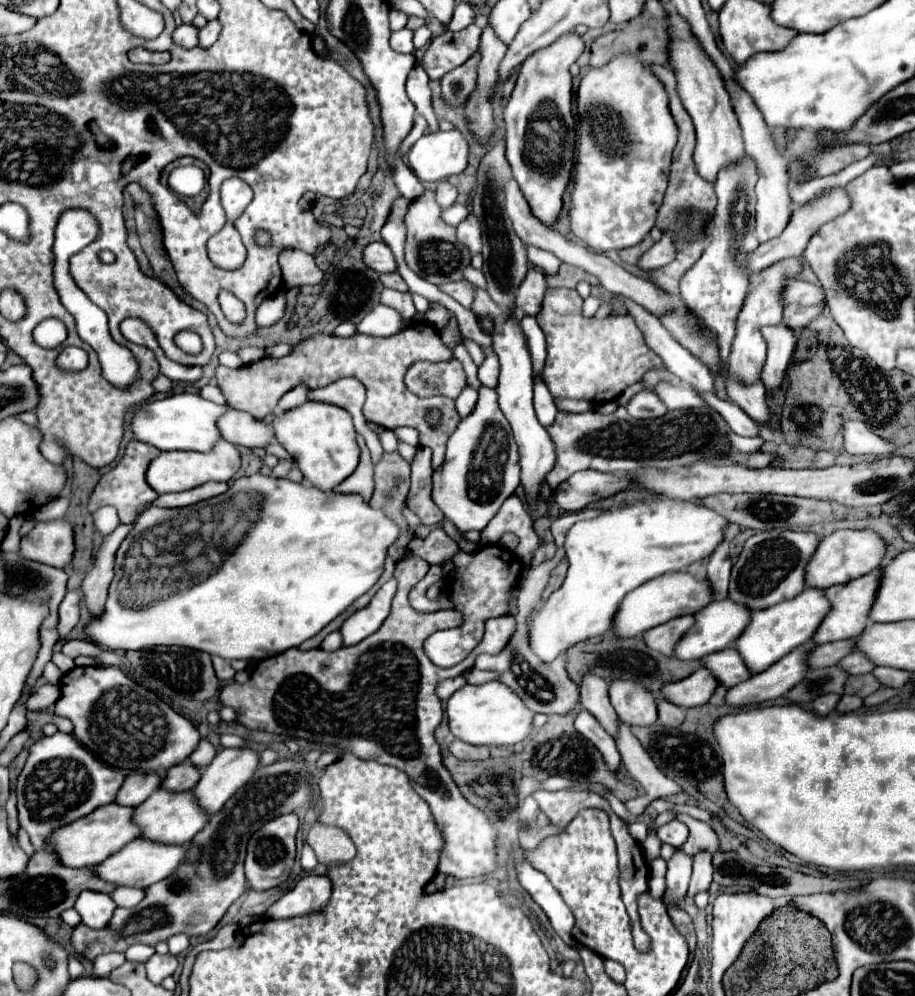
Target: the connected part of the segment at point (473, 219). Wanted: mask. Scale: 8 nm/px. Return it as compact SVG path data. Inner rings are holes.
M468 215L460 225L458 225L458 239L472 251L478 253L482 243L480 243L480 221L476 215Z

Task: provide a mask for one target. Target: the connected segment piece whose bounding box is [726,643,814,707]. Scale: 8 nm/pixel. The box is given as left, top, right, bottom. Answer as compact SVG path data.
M806 643L802 647L796 647L792 653L788 653L786 657L782 657L778 663L774 663L766 671L762 671L758 675L752 675L748 681L744 681L744 683L734 685L732 689L728 689L728 693L726 693L726 705L730 705L730 707L758 705L758 703L782 697L792 685L796 685L796 681L800 681L800 677L804 677L804 673L806 673L806 669L804 669L804 649L808 649L808 645L814 645L814 643Z

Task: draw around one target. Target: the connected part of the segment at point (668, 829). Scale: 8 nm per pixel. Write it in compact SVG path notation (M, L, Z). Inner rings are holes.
M674 819L674 821L658 827L656 833L662 843L670 843L672 847L680 847L688 837L688 827L684 823L680 823L678 819Z

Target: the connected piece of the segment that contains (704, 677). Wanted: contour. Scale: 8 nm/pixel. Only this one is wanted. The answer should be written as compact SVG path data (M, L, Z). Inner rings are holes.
M698 669L682 681L676 681L672 685L664 685L664 689L660 689L656 693L656 701L666 699L678 707L690 709L690 707L704 705L712 697L716 687L718 687L718 683L708 673L708 669Z

